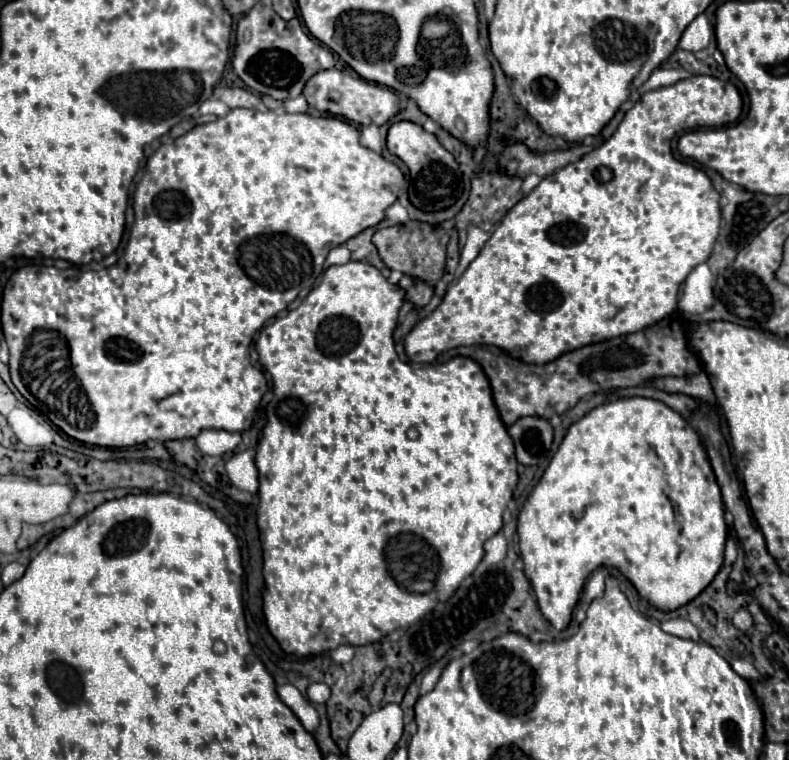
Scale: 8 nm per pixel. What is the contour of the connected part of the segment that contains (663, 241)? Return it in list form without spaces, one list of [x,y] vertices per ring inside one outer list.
[[[690,76],[690,78],[678,80],[670,86],[646,92],[636,102],[636,106],[626,112],[626,116],[620,122],[620,126],[616,128],[616,132],[602,146],[584,154],[578,162],[568,164],[568,166],[556,170],[554,174],[542,178],[542,182],[502,218],[502,222],[492,232],[490,240],[482,246],[480,254],[470,262],[470,266],[456,280],[456,284],[446,290],[446,296],[436,306],[436,310],[430,316],[426,316],[424,320],[420,320],[410,330],[410,334],[404,338],[406,356],[416,364],[424,364],[424,362],[434,362],[440,352],[450,350],[450,348],[474,346],[474,344],[492,344],[492,346],[502,348],[512,358],[518,358],[522,362],[546,364],[546,362],[556,360],[560,354],[566,354],[566,352],[576,350],[580,346],[586,346],[592,342],[602,342],[608,338],[616,338],[620,334],[630,334],[630,332],[642,330],[646,326],[652,326],[670,314],[676,314],[680,284],[684,282],[684,278],[690,274],[690,270],[694,266],[708,260],[712,246],[718,238],[718,230],[720,230],[720,204],[718,204],[718,200],[720,200],[720,194],[714,190],[710,178],[704,172],[698,172],[694,166],[678,162],[672,156],[670,140],[674,138],[674,134],[684,132],[684,130],[714,128],[714,126],[732,124],[738,120],[740,110],[742,110],[742,100],[740,100],[736,86],[732,86],[730,82],[722,82],[714,76]]]

